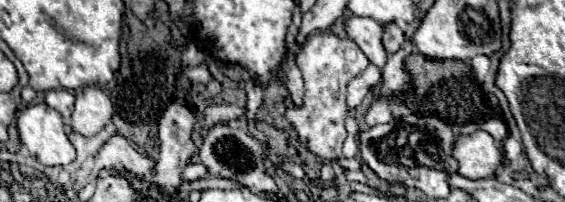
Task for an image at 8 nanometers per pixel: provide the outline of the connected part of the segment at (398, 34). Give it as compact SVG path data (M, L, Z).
M396 23L384 25L384 47L386 47L386 51L392 55L392 53L396 53L402 45L404 45L404 31L398 29Z

